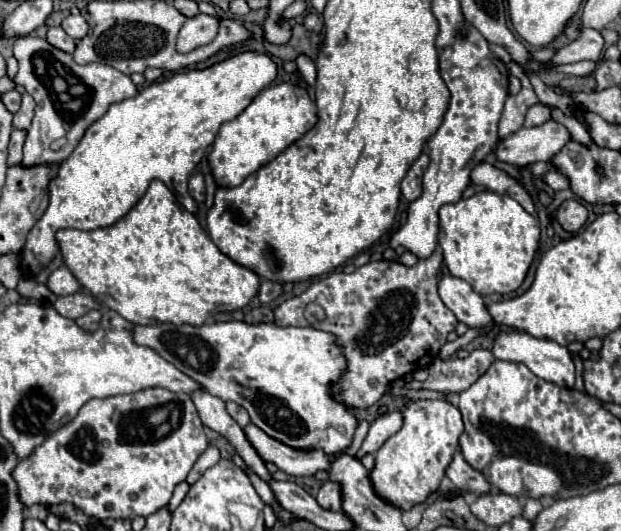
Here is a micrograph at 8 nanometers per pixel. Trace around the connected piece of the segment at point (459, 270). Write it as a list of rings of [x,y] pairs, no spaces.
[[[486,190],[440,208],[438,244],[444,252],[444,264],[452,276],[466,280],[476,294],[518,290],[534,260],[538,242],[538,220],[508,194]]]

